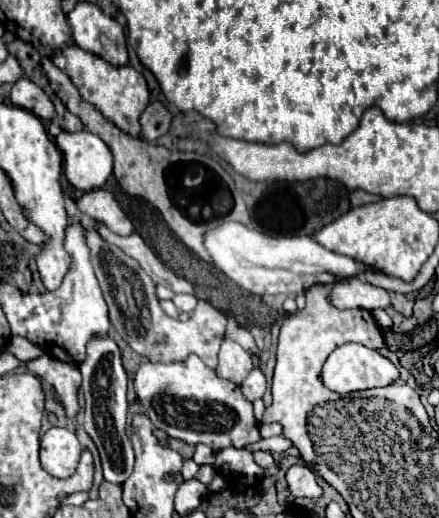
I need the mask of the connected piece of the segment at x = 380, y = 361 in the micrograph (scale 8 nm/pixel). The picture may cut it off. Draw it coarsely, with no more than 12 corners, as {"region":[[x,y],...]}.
{"region":[[339,346],[323,366],[329,390],[389,386],[399,370],[377,350]]}

